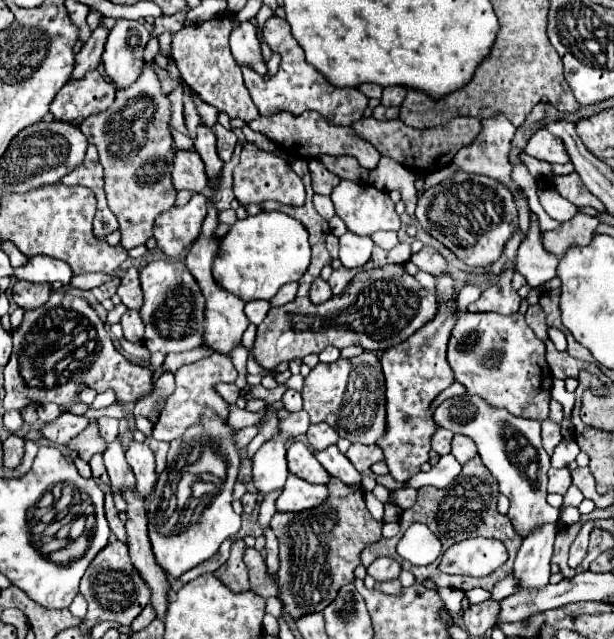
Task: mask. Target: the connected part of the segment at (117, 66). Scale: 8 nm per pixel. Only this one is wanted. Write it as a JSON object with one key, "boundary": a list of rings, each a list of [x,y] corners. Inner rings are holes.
{"boundary":[[[119,19],[109,31],[103,51],[103,67],[105,75],[117,89],[127,89],[141,75],[145,67],[143,49],[147,41],[149,31],[137,21]]]}

